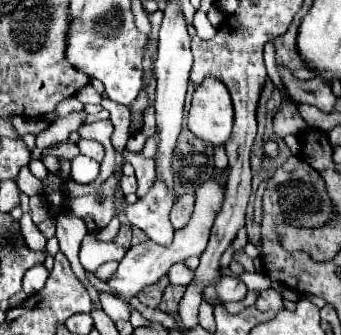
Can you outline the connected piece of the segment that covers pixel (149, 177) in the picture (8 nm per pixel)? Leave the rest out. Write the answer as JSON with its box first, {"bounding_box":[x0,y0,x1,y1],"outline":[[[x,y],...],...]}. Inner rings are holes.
{"bounding_box":[122,148,154,198],"outline":[[[124,148],[122,156],[136,170],[136,178],[138,178],[138,198],[142,198],[150,190],[150,186],[154,182],[154,162],[150,158],[144,158],[140,152],[130,152],[128,148]]]}

